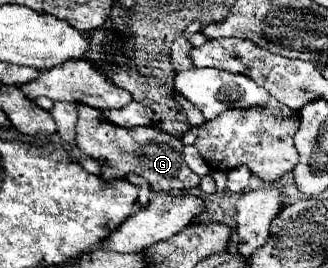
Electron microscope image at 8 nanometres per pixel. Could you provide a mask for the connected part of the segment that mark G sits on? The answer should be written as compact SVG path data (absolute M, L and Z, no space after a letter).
M77 104L77 110L77 148L89 158L103 162L101 178L105 182L125 178L127 174L139 174L155 192L177 192L199 186L201 178L189 170L187 162L183 160L183 144L175 136L153 126L119 128L115 124L103 122L99 110L85 104Z

